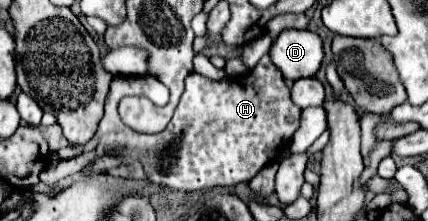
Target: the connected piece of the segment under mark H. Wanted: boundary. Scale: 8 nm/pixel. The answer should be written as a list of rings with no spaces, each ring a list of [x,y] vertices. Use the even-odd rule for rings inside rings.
[[[264,55],[246,79],[232,79],[232,83],[212,81],[200,73],[190,73],[186,77],[186,89],[180,97],[172,121],[164,131],[156,135],[138,133],[120,121],[118,103],[126,96],[145,96],[154,104],[164,106],[169,101],[169,90],[151,75],[114,77],[106,99],[106,113],[96,131],[96,137],[100,139],[96,147],[98,159],[88,165],[88,171],[110,173],[116,177],[142,177],[154,185],[166,185],[170,189],[180,189],[180,191],[200,191],[200,189],[212,189],[216,185],[232,187],[250,181],[262,167],[276,161],[274,151],[278,149],[278,145],[282,149],[298,131],[300,113],[302,113],[302,109],[294,105],[290,89],[284,83],[280,69],[270,61],[270,55]]]

